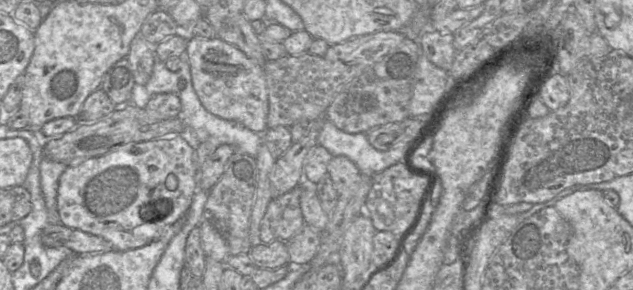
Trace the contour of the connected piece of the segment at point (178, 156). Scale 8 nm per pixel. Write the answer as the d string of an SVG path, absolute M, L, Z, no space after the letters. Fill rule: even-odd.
M181 136L128 144L107 154L69 164L59 179L59 223L100 236L115 250L143 247L188 211L198 190L195 149ZM174 175L177 186L170 190L166 179Z

